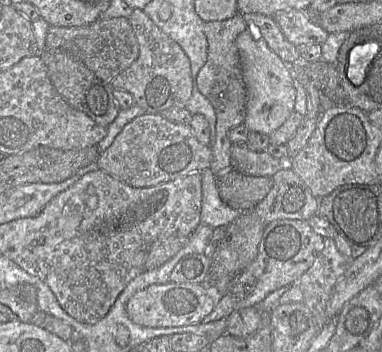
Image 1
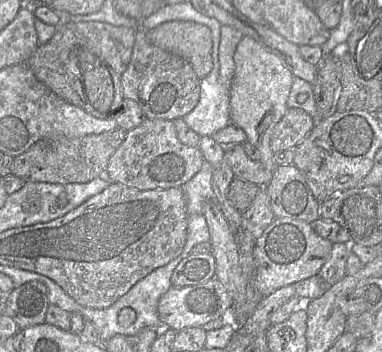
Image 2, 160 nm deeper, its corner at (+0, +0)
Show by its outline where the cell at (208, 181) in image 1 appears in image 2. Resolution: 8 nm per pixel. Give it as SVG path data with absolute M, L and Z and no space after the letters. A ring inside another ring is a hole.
M205 161L201 169L181 186L188 215L203 214L204 203L215 199L212 190L213 172L214 167Z

